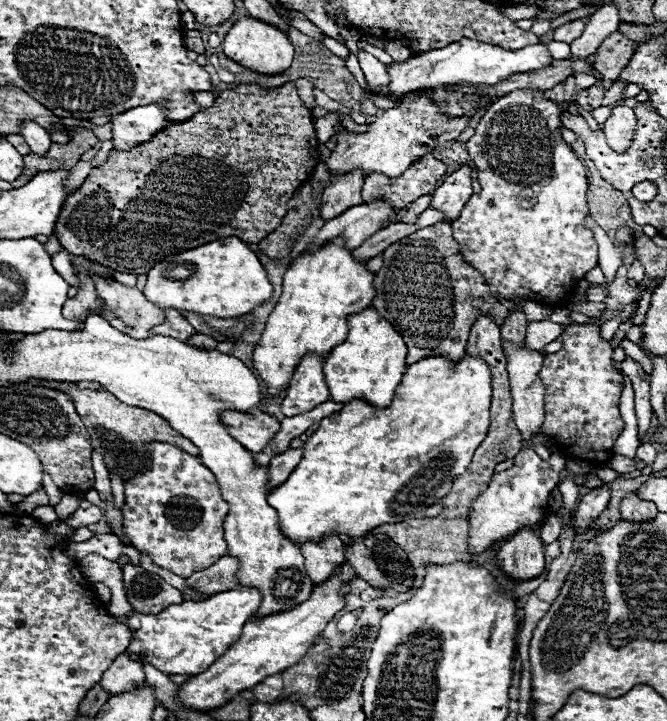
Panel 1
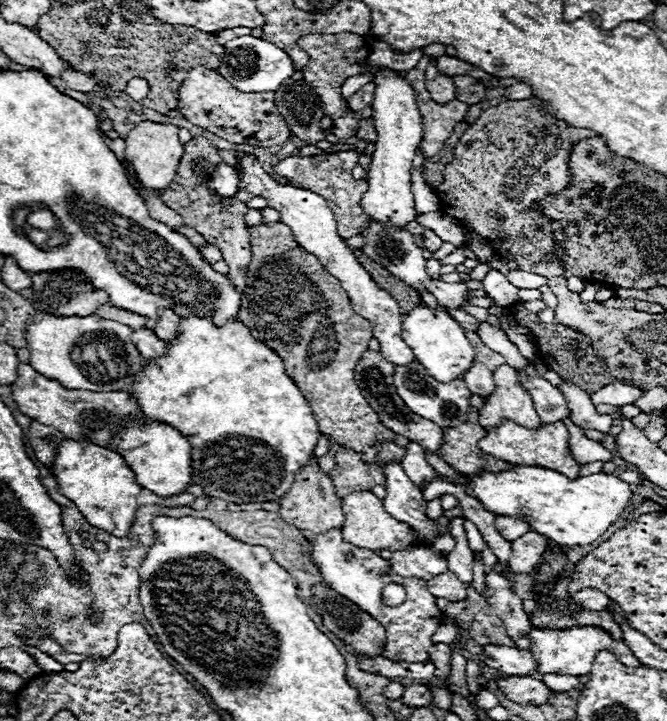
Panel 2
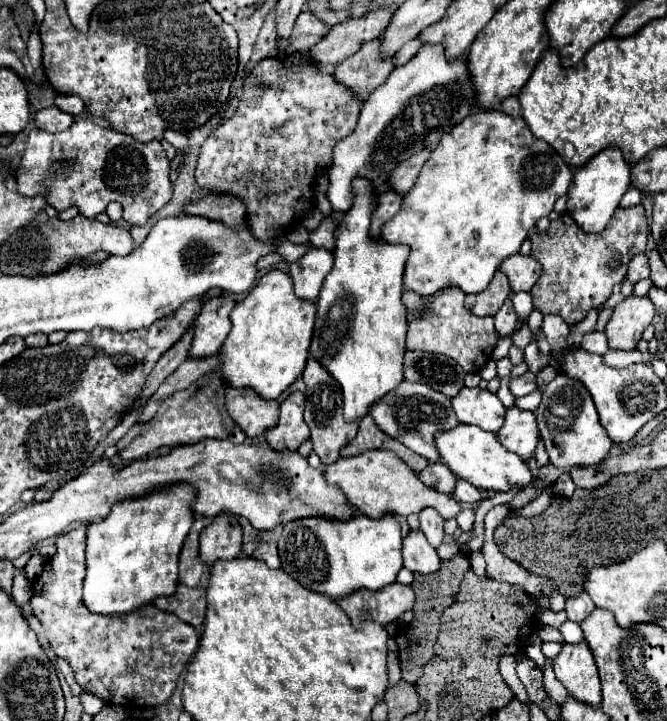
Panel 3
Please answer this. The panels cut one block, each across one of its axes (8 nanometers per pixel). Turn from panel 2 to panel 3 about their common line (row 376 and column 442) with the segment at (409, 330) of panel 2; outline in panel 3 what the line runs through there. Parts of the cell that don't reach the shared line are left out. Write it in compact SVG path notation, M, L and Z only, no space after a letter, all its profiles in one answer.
M458 424L456 430L450 430L448 434L436 434L436 444L438 444L438 450L440 450L442 462L450 470L454 470L454 474L458 478L468 480L472 486L476 486L480 490L508 492L514 486L518 486L522 490L534 480L528 464L520 456L506 450L498 442L496 434L486 432L486 430L478 428L478 426Z

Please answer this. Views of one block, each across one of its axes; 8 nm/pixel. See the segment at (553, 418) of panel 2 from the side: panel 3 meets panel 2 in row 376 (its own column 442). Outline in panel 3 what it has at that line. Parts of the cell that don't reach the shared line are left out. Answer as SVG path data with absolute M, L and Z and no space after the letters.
M422 510L420 512L420 530L424 532L426 540L438 548L444 540L444 518L436 514L436 510Z

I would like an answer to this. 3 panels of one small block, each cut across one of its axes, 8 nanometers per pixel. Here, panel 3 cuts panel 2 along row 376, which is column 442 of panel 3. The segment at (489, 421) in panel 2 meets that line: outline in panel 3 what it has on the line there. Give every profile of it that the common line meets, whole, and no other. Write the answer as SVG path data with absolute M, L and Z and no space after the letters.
M370 450L360 456L340 458L332 466L326 466L326 480L340 486L348 502L352 502L360 514L370 518L384 518L386 514L420 514L424 508L436 508L442 518L456 518L462 510L462 506L452 496L440 494L420 482L416 472L412 472L396 454L388 450Z

